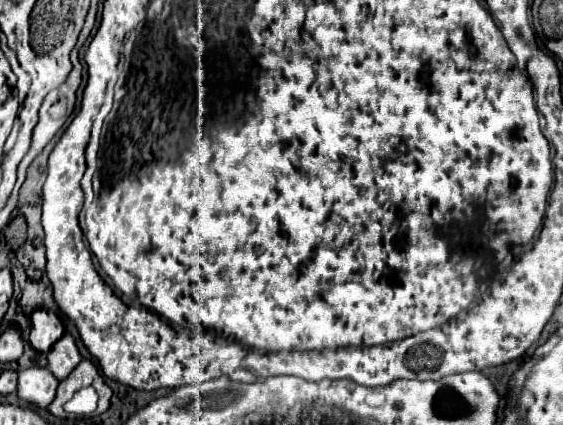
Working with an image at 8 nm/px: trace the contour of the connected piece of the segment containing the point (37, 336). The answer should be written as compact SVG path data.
M38 309L32 313L32 325L30 325L30 345L38 353L48 353L50 347L64 335L64 327L60 319L52 311Z

